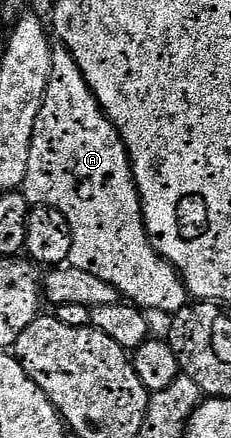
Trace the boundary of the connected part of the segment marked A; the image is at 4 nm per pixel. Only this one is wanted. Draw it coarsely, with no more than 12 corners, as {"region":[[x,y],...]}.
{"region":[[54,47],[28,173],[64,213],[69,266],[172,317],[182,276],[151,243],[127,147]]}

